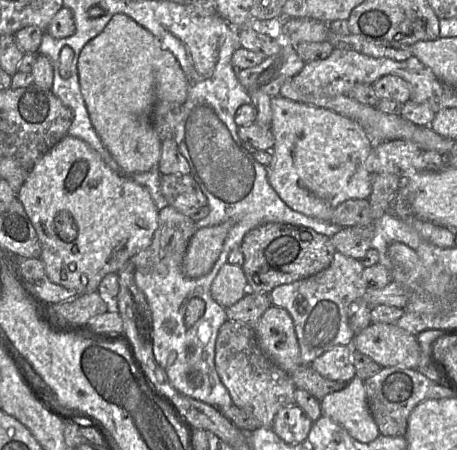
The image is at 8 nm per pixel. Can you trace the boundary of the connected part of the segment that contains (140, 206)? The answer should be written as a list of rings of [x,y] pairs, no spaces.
[[[67,134],[60,142],[50,149],[33,167],[25,182],[17,193],[17,199],[22,203],[24,210],[34,227],[41,246],[39,259],[43,262],[45,273],[49,280],[76,295],[89,294],[98,291],[98,287],[104,276],[115,273],[124,266],[133,256],[147,249],[153,239],[158,226],[159,210],[157,209],[148,189],[136,183],[130,176],[116,173],[102,160],[100,155],[81,139]]]

